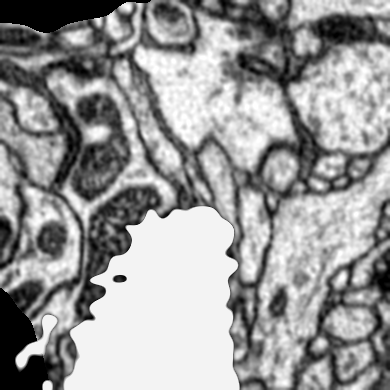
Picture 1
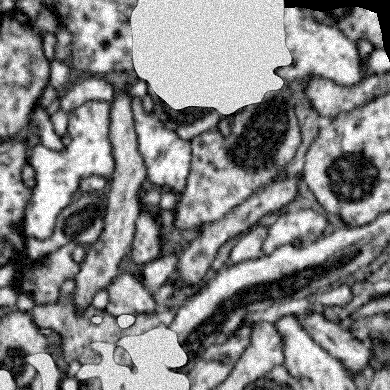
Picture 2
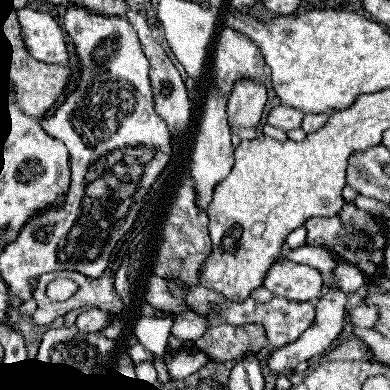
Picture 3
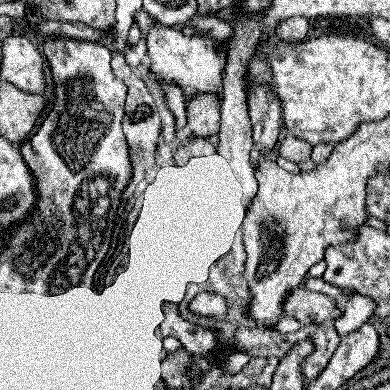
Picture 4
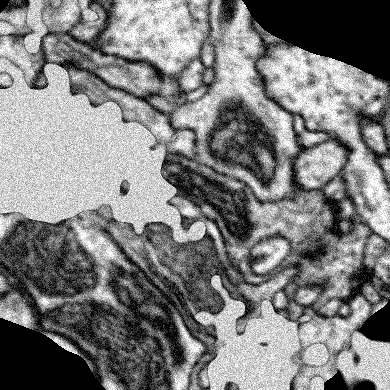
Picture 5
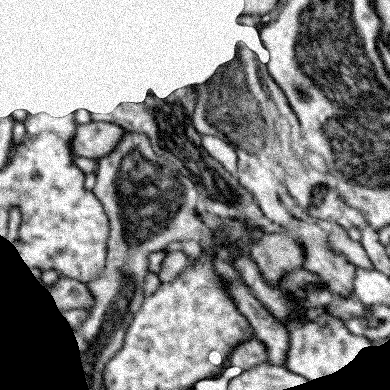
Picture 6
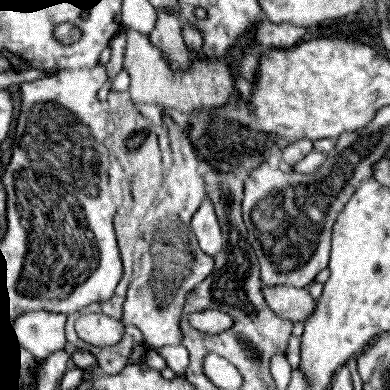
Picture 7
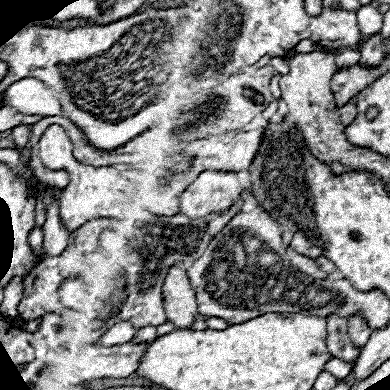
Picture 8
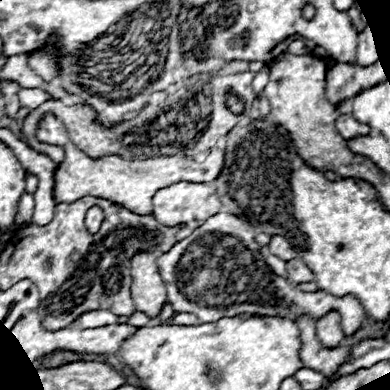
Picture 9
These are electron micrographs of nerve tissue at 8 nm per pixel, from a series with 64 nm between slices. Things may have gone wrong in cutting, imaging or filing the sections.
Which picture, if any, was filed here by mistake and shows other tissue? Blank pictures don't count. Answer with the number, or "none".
2

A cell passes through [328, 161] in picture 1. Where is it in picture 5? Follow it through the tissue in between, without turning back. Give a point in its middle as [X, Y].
[192, 78]

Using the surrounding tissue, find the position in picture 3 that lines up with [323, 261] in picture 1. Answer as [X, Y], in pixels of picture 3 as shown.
[281, 214]

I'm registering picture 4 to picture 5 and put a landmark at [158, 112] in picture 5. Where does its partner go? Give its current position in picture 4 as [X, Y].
[248, 136]

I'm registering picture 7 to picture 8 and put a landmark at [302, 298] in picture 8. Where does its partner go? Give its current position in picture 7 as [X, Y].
[340, 184]

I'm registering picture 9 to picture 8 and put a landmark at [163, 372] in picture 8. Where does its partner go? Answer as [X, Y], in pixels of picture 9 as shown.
[129, 363]

